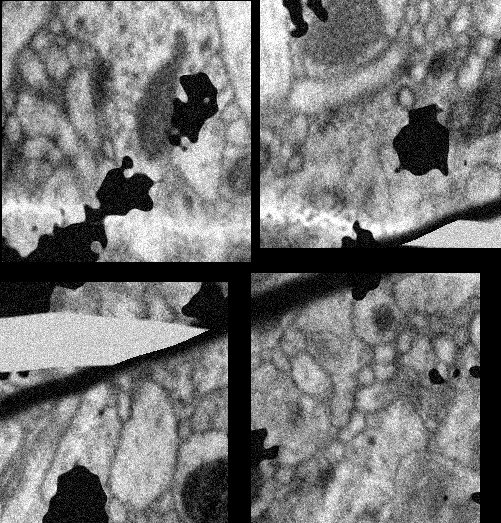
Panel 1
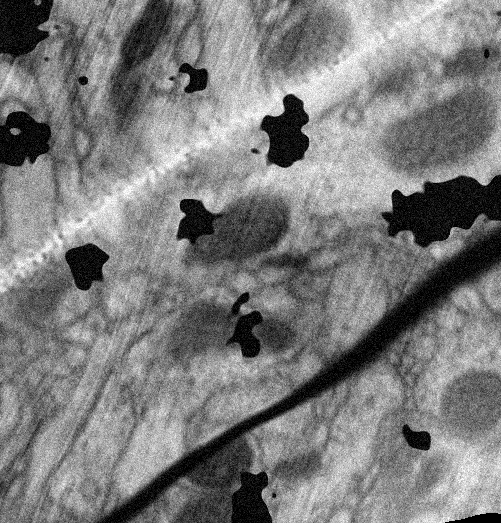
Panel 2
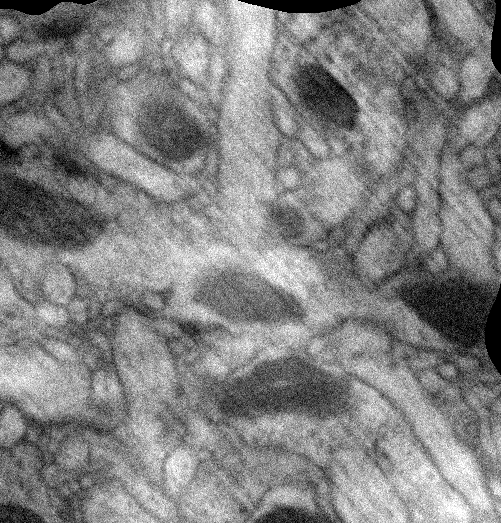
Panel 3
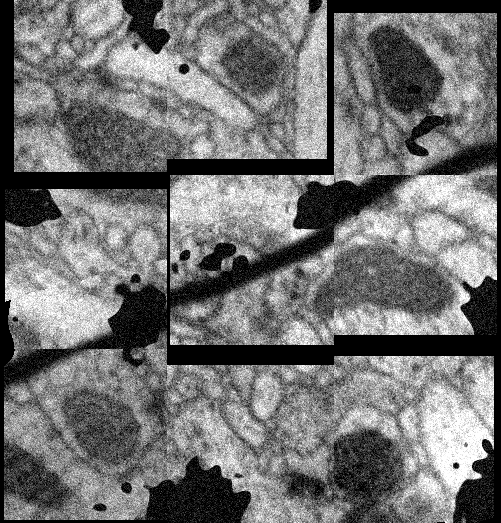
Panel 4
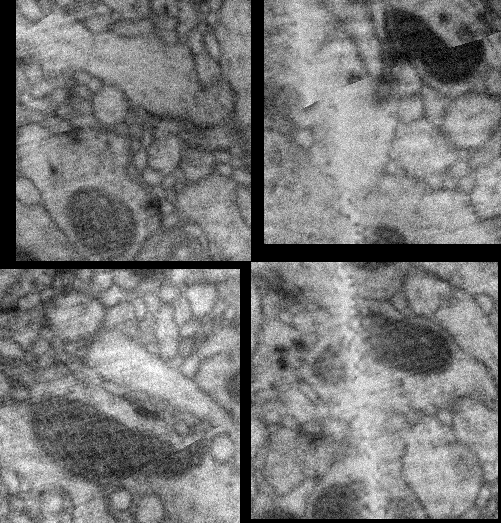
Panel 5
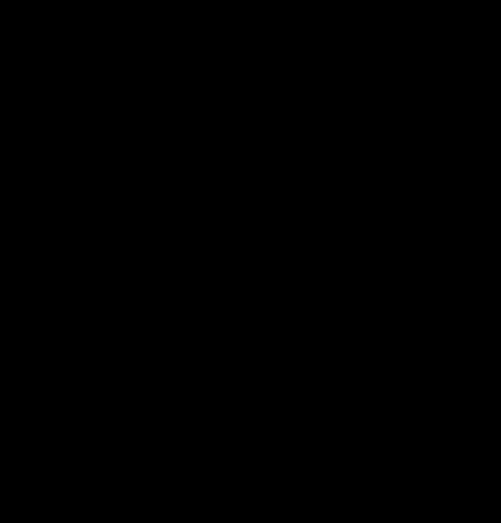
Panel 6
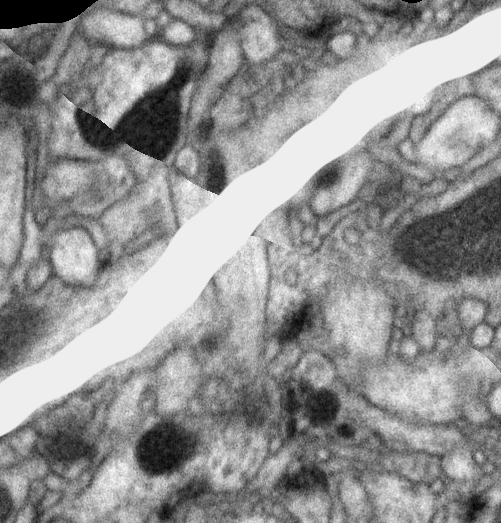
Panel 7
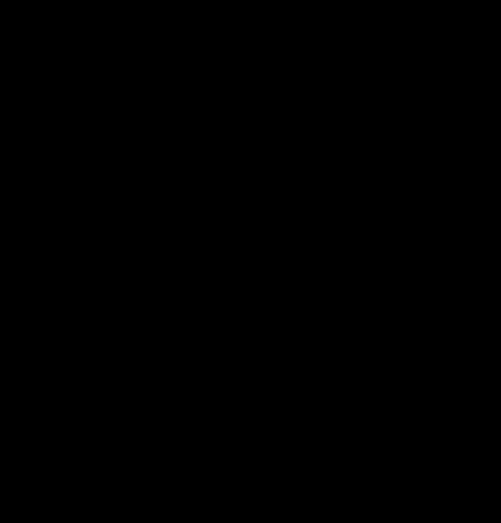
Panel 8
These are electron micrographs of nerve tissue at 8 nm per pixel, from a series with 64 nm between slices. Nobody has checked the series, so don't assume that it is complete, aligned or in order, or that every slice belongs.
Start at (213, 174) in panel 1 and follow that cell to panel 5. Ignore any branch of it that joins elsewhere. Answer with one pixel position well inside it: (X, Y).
(470, 119)

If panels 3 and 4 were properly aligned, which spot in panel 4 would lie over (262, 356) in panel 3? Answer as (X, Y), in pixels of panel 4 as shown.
(348, 241)

